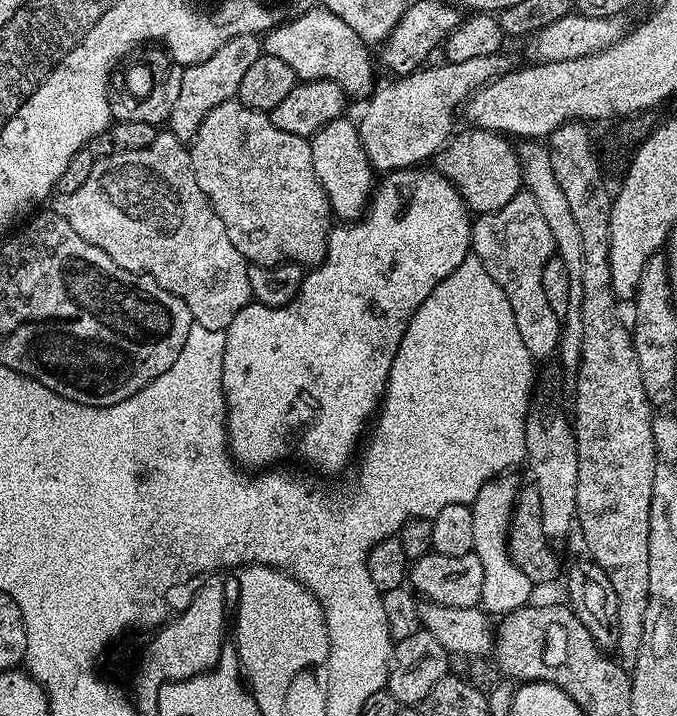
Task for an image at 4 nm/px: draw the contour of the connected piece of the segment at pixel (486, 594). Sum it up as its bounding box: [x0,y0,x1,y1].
[470,474,533,618]

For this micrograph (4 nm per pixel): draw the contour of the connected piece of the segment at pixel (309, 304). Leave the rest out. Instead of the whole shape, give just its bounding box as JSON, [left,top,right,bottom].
[222,166,472,473]

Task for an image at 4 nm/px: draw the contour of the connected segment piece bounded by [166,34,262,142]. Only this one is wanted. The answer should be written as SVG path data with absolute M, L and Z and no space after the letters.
M238 34L230 38L230 42L218 46L210 58L197 64L189 64L182 74L182 86L178 90L178 102L174 102L174 110L170 110L166 121L167 131L172 132L179 140L190 142L196 137L198 126L202 126L202 118L214 110L222 102L236 96L238 86L242 82L242 74L250 70L250 65L258 62L262 54L262 40L259 35Z

